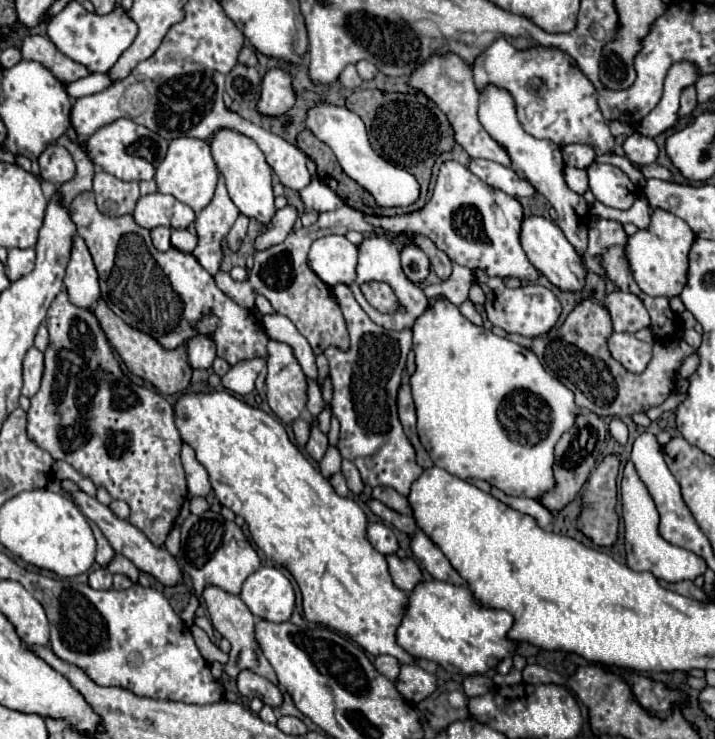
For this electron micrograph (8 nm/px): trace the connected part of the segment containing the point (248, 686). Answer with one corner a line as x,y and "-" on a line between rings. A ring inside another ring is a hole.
241,670
237,676
237,690
241,696
247,698
259,698
263,700
267,706
279,708
283,702
283,696
279,692
279,688
269,682
267,678
251,672
251,670

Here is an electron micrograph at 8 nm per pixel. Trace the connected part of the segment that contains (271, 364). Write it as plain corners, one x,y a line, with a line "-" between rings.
285,342
267,344
267,402
283,424
293,424
307,404
307,378

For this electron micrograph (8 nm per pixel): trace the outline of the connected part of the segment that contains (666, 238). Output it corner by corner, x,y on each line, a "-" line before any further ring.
657,208
651,214
649,226
629,236
625,244
625,256
637,286
649,296
665,296
665,298
677,296
687,282
685,278
687,254
693,240
695,240
693,230
681,218
677,218
675,214
669,214
667,210

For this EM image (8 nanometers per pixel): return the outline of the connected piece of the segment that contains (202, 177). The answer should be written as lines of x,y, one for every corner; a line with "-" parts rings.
175,138
175,140
171,140
167,156
159,164
157,174
155,174
159,192
175,196
179,202
191,206
195,212
203,210
211,202
215,186
217,186
217,178
219,178
219,172
217,172
215,160
211,156
209,142
199,140
199,138

